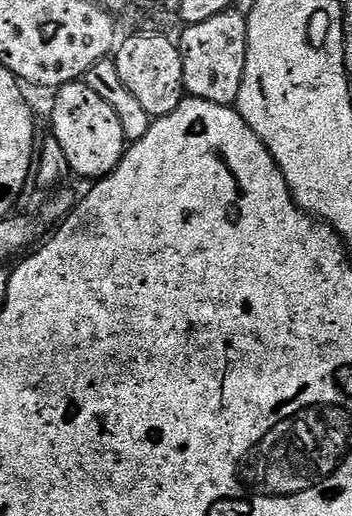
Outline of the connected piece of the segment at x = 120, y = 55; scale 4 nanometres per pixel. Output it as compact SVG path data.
M127 35L127 40L117 45L113 57L116 70L120 70L120 79L129 92L148 110L151 118L167 116L180 106L184 99L184 66L177 43L170 36Z

